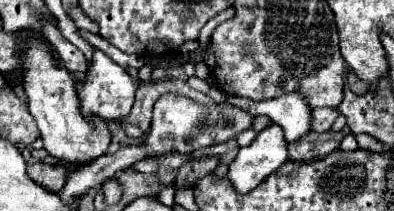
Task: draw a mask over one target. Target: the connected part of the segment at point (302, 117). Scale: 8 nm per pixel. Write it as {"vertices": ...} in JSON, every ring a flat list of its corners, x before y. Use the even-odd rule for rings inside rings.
{"vertices":[[288,92,272,100,244,100,238,96,228,96,226,102,240,106,254,116,268,116,272,122,280,124,288,136,288,142,296,142,304,138,312,130,312,106,308,104,306,96,300,92]]}

